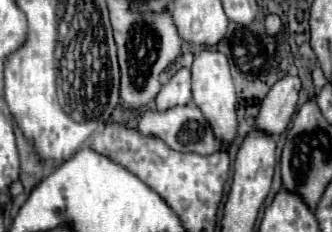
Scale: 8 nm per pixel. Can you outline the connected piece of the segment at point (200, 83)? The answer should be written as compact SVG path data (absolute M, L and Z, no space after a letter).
M202 49L194 55L192 99L194 99L194 105L210 121L216 137L220 137L224 143L230 143L234 139L234 133L236 133L236 93L234 93L228 57L224 53L212 51L212 49Z

